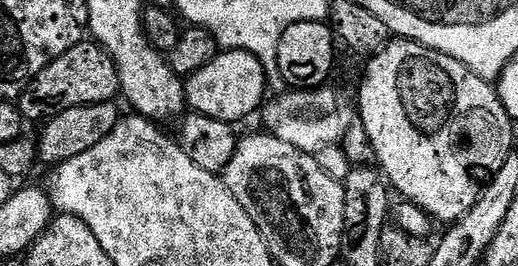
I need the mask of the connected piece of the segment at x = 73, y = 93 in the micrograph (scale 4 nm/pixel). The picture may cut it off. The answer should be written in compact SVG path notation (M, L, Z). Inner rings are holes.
M81 42L66 50L66 54L48 61L46 67L24 89L18 103L20 108L74 110L74 106L115 101L119 92L120 75L108 50L95 42Z

